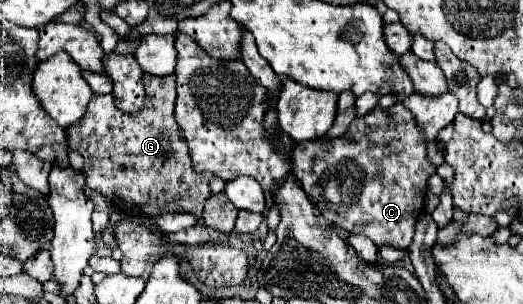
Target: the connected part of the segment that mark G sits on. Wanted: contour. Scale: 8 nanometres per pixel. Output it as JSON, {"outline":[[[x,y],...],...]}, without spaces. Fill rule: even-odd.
{"outline":[[[144,74],[142,80],[146,98],[140,112],[120,112],[112,94],[92,96],[82,120],[66,130],[68,144],[84,158],[86,186],[106,196],[122,214],[142,218],[164,212],[190,212],[200,218],[204,202],[212,196],[208,186],[212,174],[192,168],[188,144],[174,120],[176,78],[174,74]]]}

